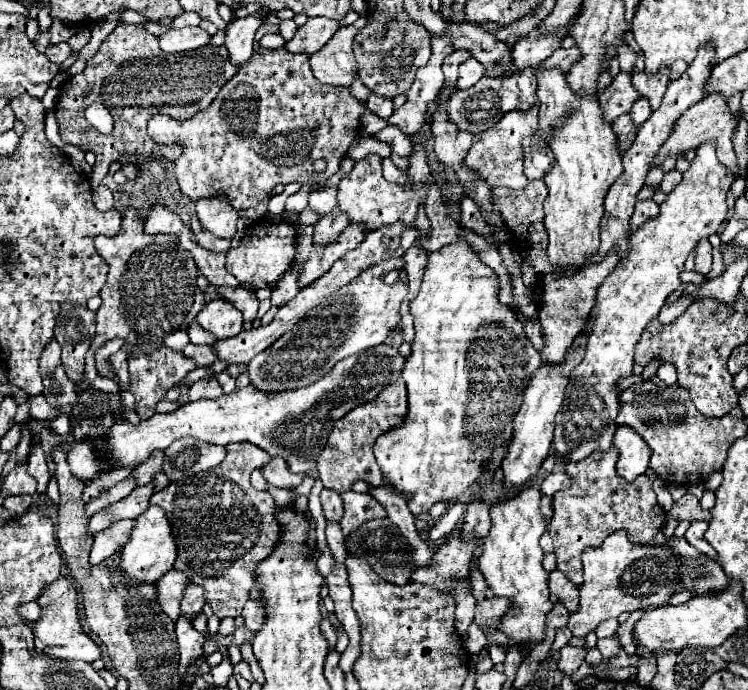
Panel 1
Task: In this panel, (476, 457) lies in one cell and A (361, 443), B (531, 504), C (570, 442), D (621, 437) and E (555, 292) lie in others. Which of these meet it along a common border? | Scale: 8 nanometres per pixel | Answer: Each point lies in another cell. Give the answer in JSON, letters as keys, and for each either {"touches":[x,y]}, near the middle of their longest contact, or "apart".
{"A":{"touches":[390,428]},"B":"apart","C":"apart","D":"apart","E":{"touches":[540,358]}}

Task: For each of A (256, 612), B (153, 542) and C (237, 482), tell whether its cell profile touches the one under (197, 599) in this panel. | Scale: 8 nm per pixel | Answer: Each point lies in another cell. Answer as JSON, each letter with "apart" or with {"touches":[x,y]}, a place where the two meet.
{"A":"apart","B":"apart","C":{"touches":[202,587]}}

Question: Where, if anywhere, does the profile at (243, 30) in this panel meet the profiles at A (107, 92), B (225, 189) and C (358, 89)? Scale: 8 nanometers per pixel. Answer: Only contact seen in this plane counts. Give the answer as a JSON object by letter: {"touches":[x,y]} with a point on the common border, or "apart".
{"A":{"touches":[228,57]},"B":{"touches":[247,60]},"C":"apart"}

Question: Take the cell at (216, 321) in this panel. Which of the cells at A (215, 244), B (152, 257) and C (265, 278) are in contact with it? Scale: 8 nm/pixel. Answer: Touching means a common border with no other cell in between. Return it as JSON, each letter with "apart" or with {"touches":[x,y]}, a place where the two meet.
{"A":"apart","B":{"touches":[201,309]},"C":"apart"}

